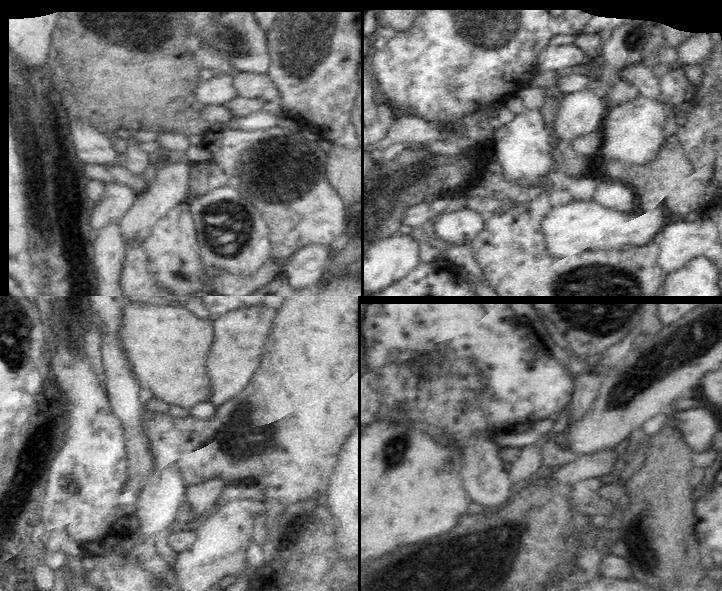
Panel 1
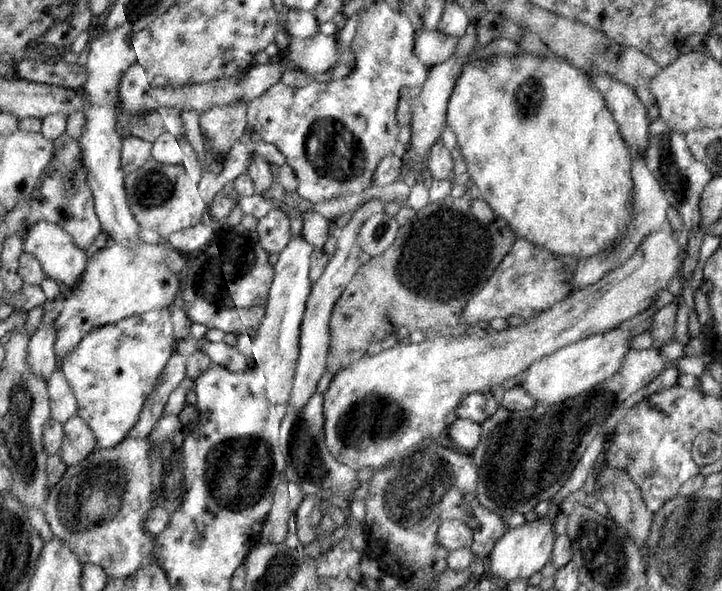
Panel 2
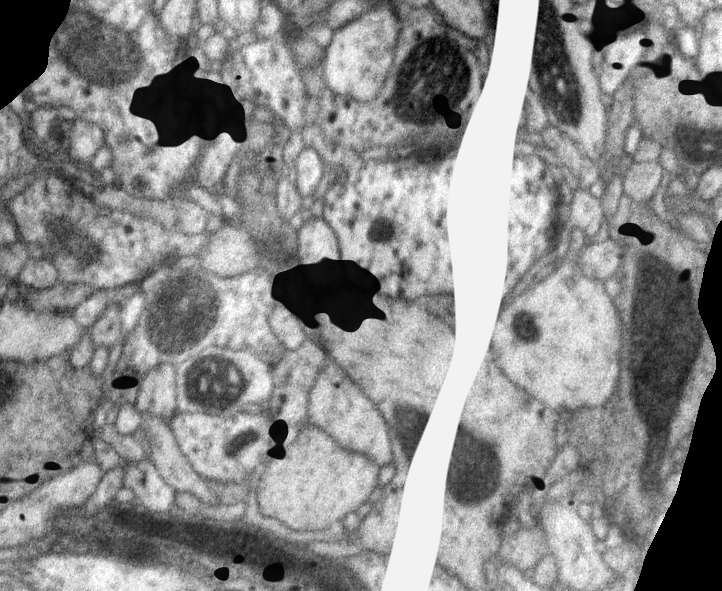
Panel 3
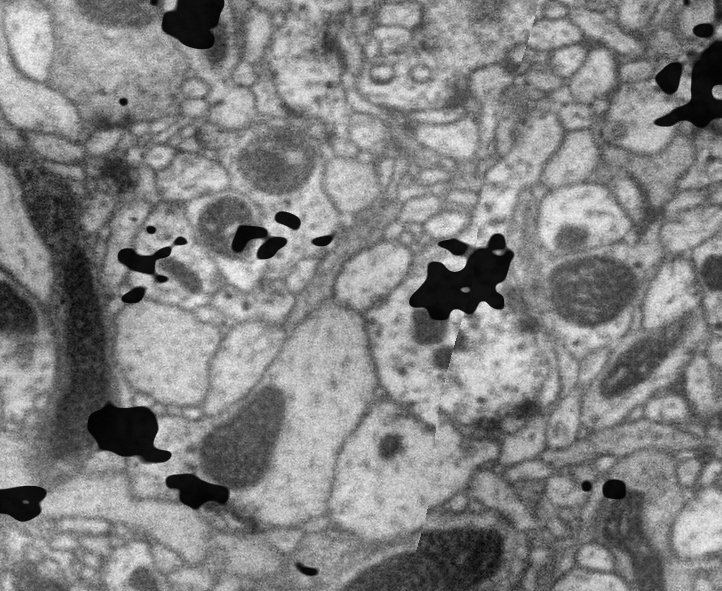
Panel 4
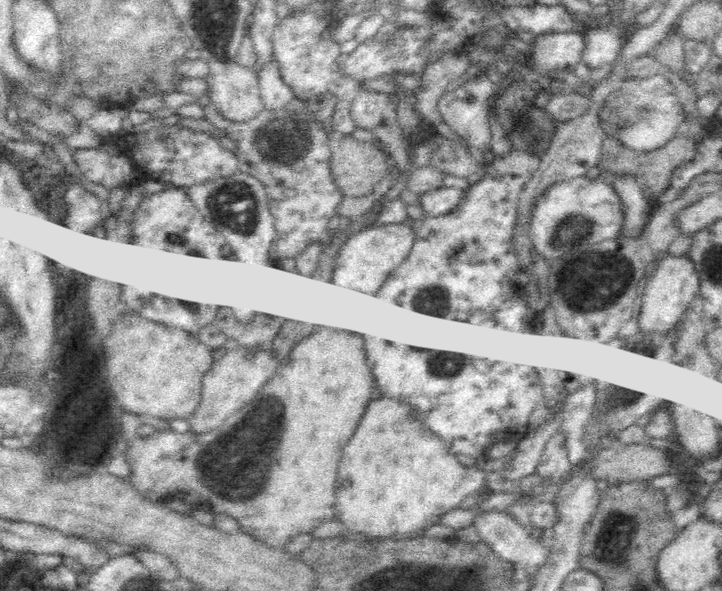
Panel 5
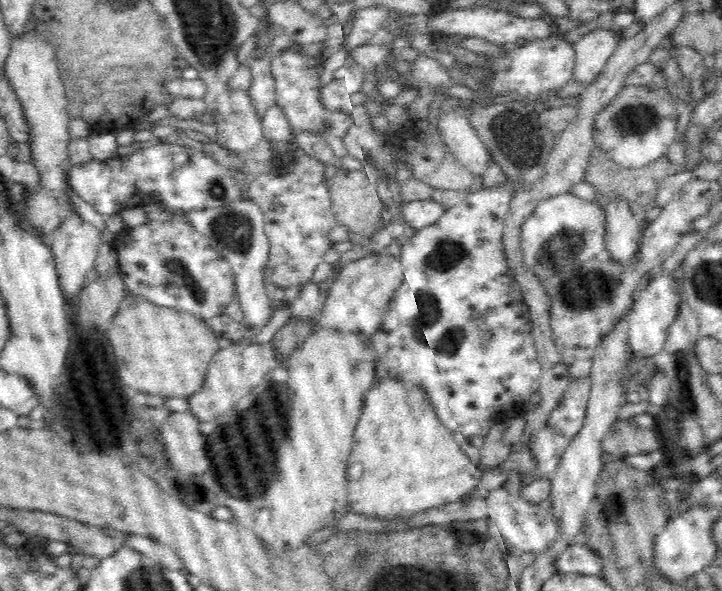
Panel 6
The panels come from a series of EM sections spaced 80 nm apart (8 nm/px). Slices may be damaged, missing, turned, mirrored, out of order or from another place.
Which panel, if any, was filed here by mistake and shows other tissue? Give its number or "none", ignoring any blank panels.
2

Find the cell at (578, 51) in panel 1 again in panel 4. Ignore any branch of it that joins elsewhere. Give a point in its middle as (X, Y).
(552, 34)

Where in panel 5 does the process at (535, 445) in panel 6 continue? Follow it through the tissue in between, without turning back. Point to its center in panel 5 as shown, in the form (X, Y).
(554, 461)

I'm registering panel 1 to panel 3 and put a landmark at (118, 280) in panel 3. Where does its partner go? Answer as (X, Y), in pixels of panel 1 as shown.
(285, 98)

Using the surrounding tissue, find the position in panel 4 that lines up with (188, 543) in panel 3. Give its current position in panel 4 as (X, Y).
(67, 256)

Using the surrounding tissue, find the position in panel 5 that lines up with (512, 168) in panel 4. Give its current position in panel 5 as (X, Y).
(514, 156)

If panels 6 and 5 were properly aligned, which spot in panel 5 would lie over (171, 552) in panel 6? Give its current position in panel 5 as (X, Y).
(164, 561)

